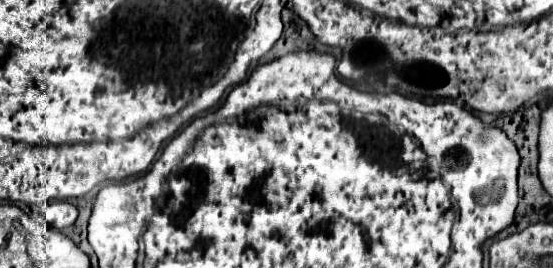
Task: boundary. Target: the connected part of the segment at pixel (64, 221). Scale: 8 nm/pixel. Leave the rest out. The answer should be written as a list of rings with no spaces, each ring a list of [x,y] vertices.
[[[53,201],[53,203],[43,207],[43,215],[51,227],[63,229],[63,227],[69,227],[75,223],[77,209],[65,201]]]

